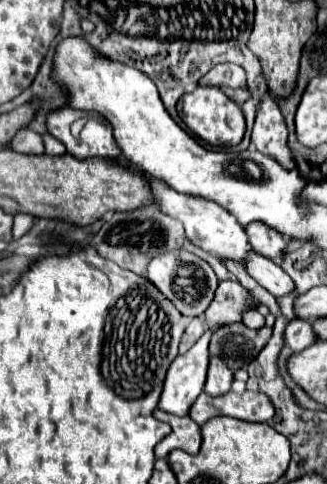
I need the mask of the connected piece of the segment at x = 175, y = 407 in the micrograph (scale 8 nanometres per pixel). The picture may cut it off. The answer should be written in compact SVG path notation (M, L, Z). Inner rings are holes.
M205 330L201 340L193 348L189 348L185 354L179 354L171 362L159 398L161 410L175 416L189 414L191 404L203 392L205 386L205 374L209 366L209 352L207 352L209 338L211 332Z

